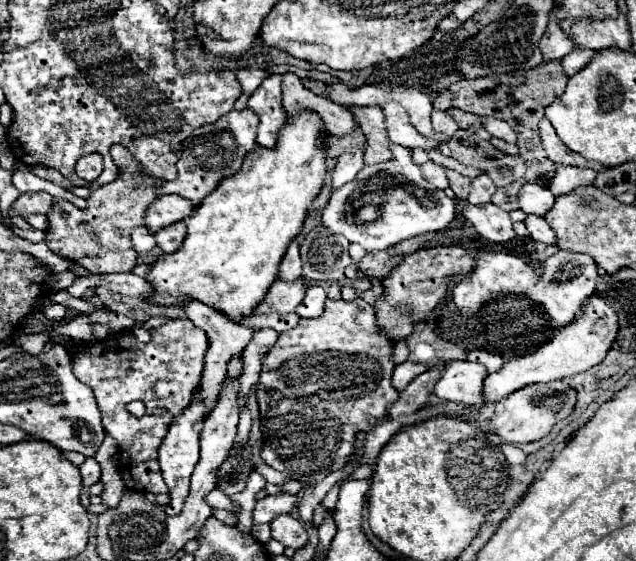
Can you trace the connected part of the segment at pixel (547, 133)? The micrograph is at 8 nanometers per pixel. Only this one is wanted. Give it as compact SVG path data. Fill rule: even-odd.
M546 118L540 122L540 138L542 138L542 146L548 154L548 158L556 164L566 164L566 166L578 166L578 168L592 168L596 172L606 172L610 170L608 166L602 166L598 162L590 162L574 152L570 152L570 148L558 138L556 130L550 126L550 122L546 122Z

